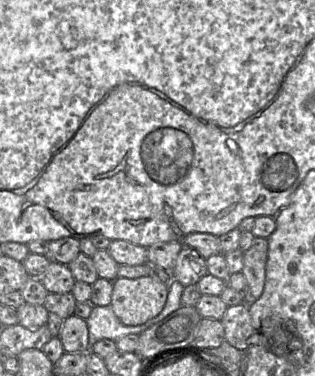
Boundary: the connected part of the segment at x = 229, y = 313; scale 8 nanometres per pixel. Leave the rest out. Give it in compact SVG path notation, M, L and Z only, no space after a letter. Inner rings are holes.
M243 303L228 307L221 322L225 340L240 350L246 350L253 334L249 306Z

